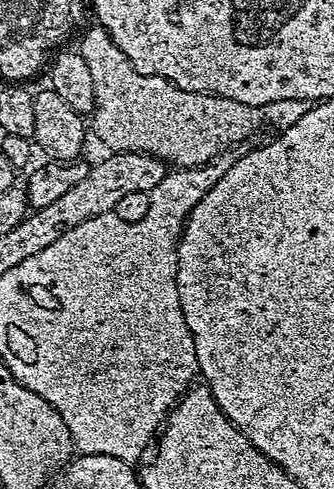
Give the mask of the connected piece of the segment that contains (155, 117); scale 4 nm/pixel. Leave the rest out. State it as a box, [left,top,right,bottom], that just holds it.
[77,24,312,168]

